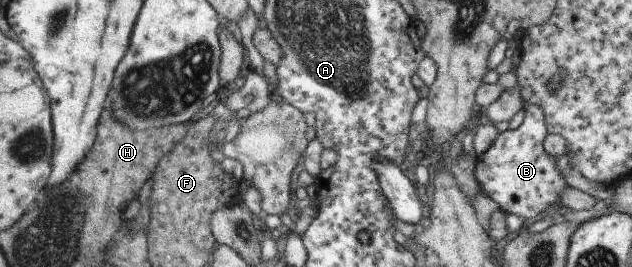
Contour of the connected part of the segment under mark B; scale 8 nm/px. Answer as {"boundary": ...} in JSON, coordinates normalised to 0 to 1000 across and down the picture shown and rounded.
{"boundary":[[[829,378],[829,461],[816,487],[802,483],[790,502],[788,524],[763,577],[756,599],[755,659],[782,753],[804,801],[828,813],[834,831],[845,828],[858,790],[861,805],[873,790],[873,768],[889,775],[889,715],[903,700],[896,689],[889,648],[880,625],[880,584],[869,581],[861,558],[867,536],[867,457],[854,393]]]}

